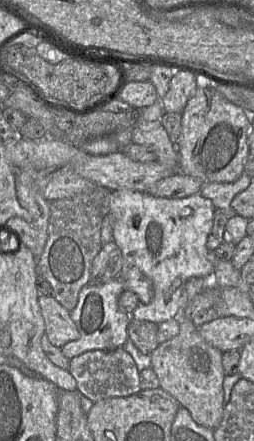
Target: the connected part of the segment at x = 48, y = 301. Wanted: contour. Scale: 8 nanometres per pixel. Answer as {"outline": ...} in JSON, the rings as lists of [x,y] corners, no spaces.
{"outline":[[[39,296],[38,303],[45,321],[45,334],[53,346],[61,349],[68,342],[80,337],[71,312],[53,296]]]}

